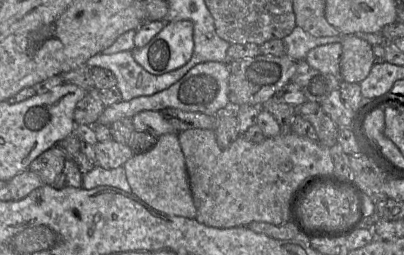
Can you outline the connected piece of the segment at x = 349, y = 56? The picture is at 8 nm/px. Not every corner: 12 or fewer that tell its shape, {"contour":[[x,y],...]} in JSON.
{"contour":[[343,35],[340,79],[360,83],[374,65],[372,46]]}

